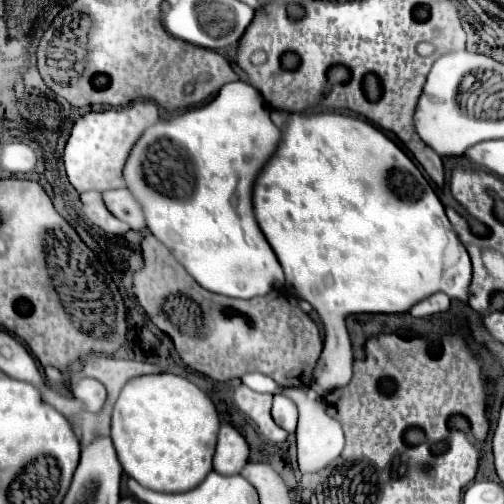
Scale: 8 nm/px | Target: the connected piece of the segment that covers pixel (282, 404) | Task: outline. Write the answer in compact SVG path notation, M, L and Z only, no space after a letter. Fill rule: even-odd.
M275 395L271 413L273 413L275 423L279 423L279 427L283 427L287 433L295 433L297 407L295 407L295 403L291 399L287 399L285 395Z

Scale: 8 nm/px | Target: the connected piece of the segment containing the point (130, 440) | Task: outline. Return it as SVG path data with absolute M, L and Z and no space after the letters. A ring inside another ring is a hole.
M171 373L159 375L141 375L123 387L111 419L111 439L117 449L117 457L123 465L123 471L135 481L143 483L143 487L151 487L163 493L183 493L197 487L207 473L213 469L213 453L217 445L219 433L219 415L213 401L191 381Z

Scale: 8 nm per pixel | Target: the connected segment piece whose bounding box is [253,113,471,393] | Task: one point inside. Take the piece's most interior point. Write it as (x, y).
(357, 228)

